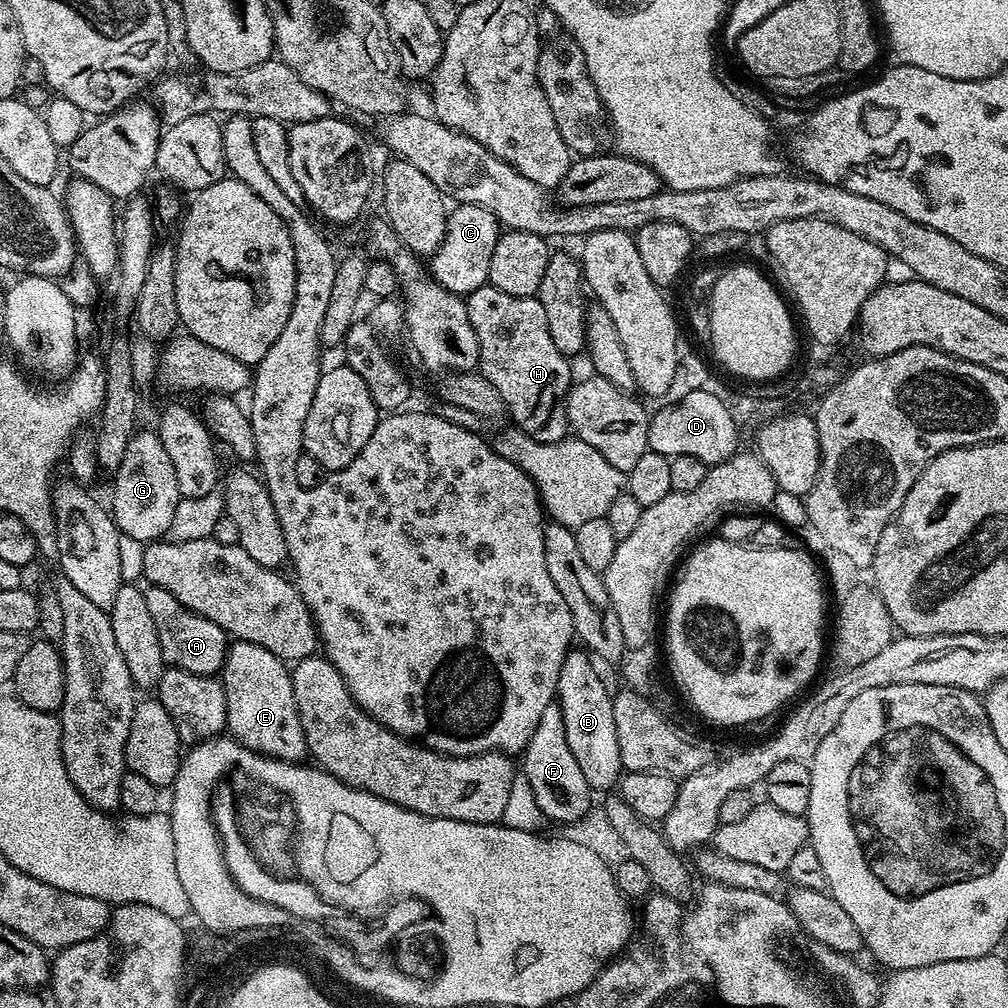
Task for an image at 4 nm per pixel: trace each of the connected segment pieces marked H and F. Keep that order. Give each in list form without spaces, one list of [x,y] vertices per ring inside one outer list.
[[[485,283],[466,296],[470,326],[474,326],[474,334],[478,334],[480,347],[480,363],[478,371],[487,378],[490,386],[502,394],[507,415],[512,415],[511,423],[520,431],[538,442],[558,442],[569,435],[568,415],[566,414],[566,398],[568,389],[574,383],[569,357],[563,356],[554,346],[550,338],[550,326],[546,326],[546,310],[542,310],[542,302],[536,296],[515,296]]]
[[[554,702],[546,706],[542,718],[538,718],[538,730],[534,730],[534,738],[530,738],[530,742],[525,746],[522,759],[522,774],[530,782],[530,790],[534,790],[534,798],[538,798],[538,806],[549,821],[557,820],[560,826],[572,824],[593,807],[593,793],[574,758],[574,753],[570,751],[564,712],[559,703]]]

